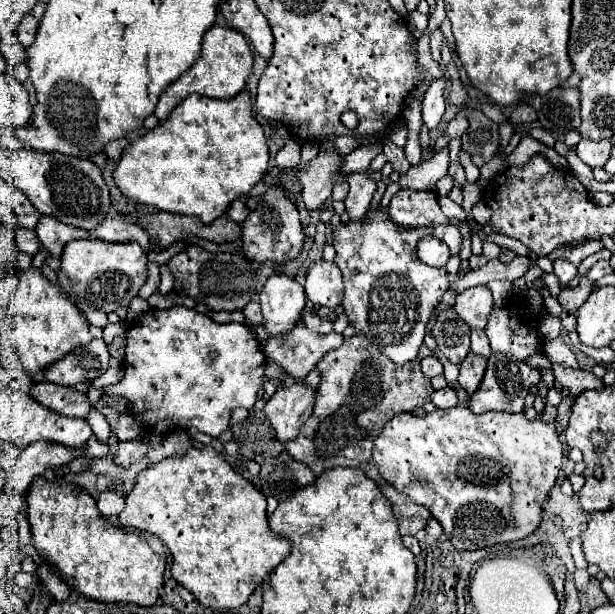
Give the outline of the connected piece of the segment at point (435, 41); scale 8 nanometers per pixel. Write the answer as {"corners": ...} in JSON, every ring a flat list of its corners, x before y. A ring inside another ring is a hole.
{"corners":[[440,30,432,32,432,36,430,36,430,50,432,50,432,58,434,58,434,62,438,62,438,66,440,66,442,74,444,74,444,68,442,68,442,56,440,56,442,42,444,42,444,34,442,34]]}

